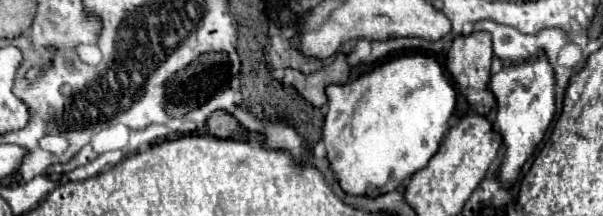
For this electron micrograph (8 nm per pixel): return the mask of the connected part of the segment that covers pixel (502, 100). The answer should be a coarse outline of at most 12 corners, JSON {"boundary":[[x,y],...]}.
{"boundary":[[504,64],[490,78],[498,180],[512,188],[554,116],[554,70]]}

